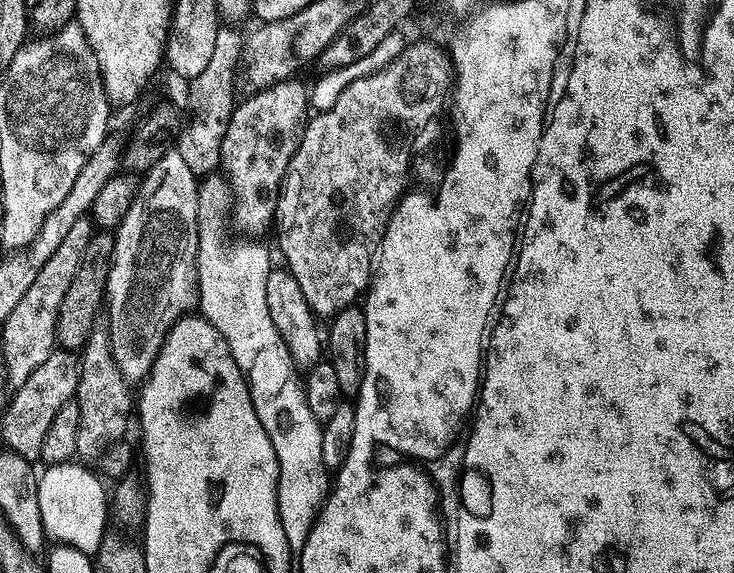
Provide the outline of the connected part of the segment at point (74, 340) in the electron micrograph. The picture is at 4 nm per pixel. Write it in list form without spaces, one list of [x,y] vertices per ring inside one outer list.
[[[108,230],[97,231],[86,246],[86,254],[82,254],[82,262],[78,262],[78,271],[70,282],[70,290],[62,297],[62,306],[58,306],[58,322],[56,323],[56,343],[64,350],[79,350],[84,347],[92,329],[97,327],[96,315],[101,315],[102,305],[108,291],[108,275],[112,265],[115,235]]]

